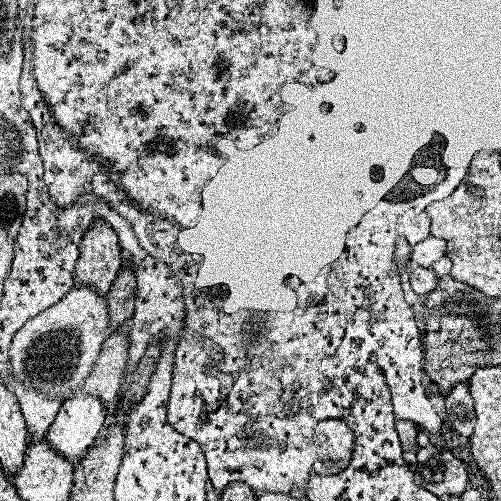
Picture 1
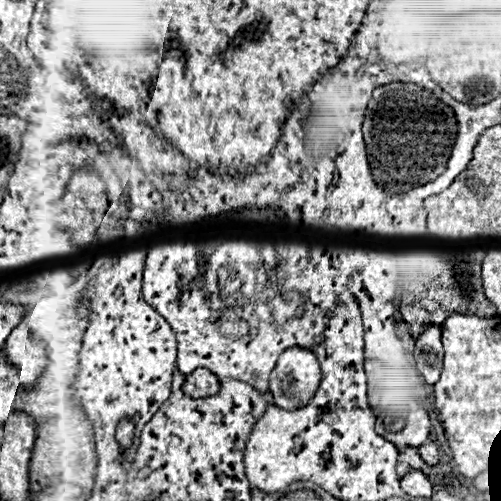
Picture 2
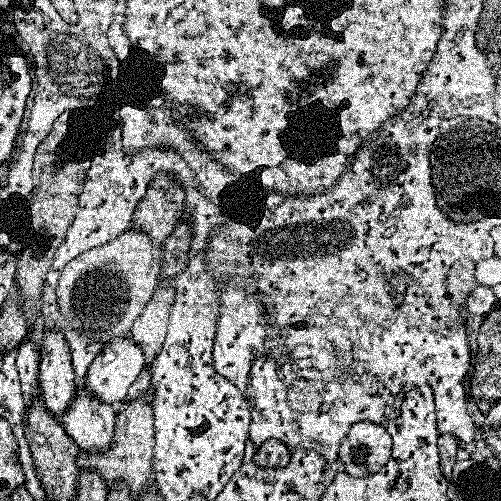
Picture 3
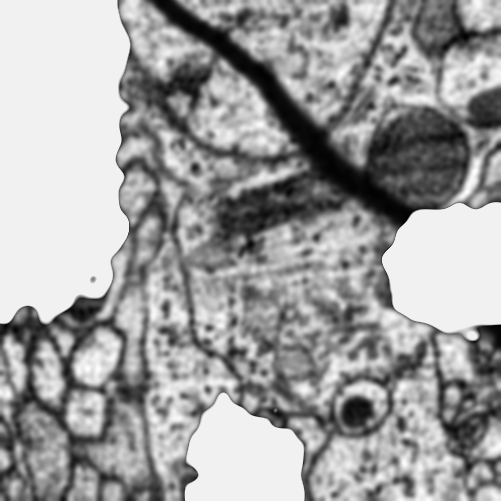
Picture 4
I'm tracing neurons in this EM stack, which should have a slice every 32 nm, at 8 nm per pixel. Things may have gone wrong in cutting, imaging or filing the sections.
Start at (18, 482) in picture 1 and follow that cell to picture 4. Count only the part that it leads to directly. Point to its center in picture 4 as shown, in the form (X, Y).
(85, 415)

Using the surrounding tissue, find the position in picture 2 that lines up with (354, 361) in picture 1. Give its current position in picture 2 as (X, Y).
(330, 284)

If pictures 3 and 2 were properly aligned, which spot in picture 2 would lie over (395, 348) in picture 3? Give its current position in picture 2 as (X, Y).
(323, 259)

